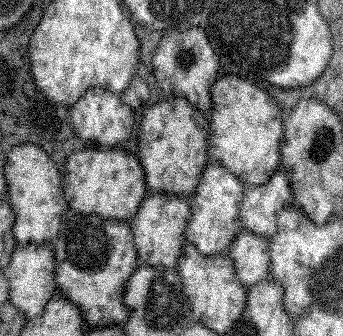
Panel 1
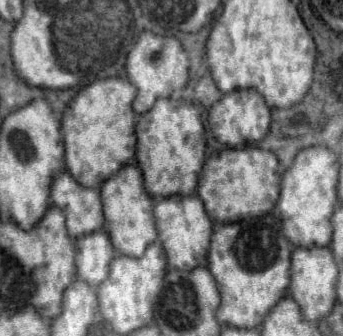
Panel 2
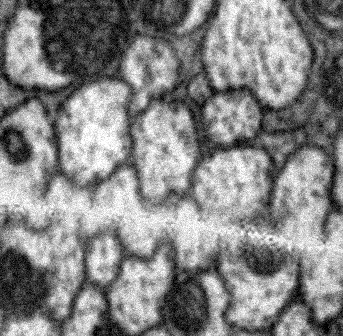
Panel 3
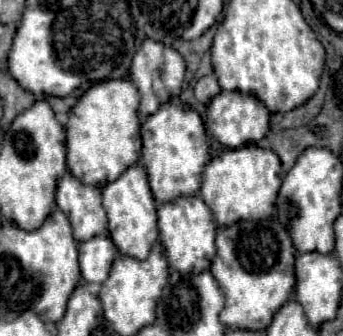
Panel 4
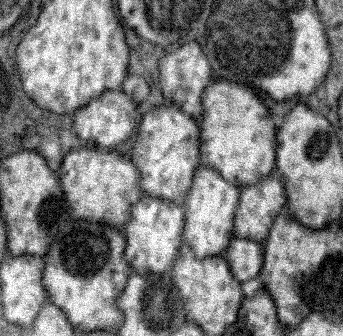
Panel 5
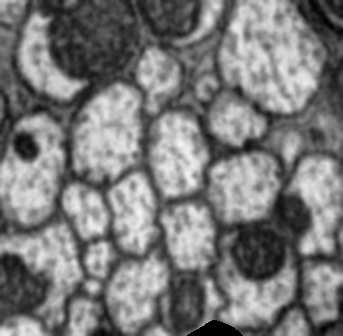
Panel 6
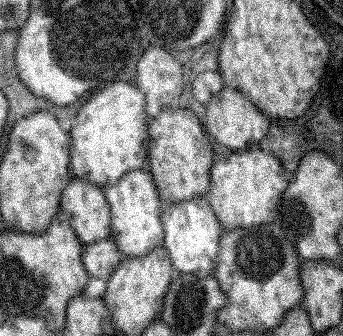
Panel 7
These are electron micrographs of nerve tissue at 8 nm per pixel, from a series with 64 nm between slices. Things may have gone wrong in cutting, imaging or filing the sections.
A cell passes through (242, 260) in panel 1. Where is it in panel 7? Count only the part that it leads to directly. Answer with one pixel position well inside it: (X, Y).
(100, 259)

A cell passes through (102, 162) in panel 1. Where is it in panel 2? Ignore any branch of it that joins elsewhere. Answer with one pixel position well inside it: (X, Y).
(237, 184)

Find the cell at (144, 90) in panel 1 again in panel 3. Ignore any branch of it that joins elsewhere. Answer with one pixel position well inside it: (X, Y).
(199, 89)

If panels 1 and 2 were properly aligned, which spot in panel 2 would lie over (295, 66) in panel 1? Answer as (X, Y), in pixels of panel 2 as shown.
(47, 66)

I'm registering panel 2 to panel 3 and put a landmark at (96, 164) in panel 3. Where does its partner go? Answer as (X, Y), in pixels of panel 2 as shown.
(104, 165)

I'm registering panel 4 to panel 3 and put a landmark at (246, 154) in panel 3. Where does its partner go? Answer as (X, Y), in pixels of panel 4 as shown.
(254, 155)

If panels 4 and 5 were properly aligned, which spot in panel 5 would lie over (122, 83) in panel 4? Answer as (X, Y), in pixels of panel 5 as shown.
(220, 83)

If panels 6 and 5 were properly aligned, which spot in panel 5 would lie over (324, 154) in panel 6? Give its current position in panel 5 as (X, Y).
(18, 154)

